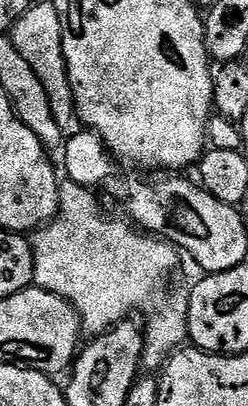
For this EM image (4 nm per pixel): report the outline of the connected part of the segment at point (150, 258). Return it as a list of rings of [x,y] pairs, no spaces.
[[[63,180],[60,186],[60,212],[47,225],[35,230],[31,238],[34,255],[35,288],[45,289],[66,299],[80,316],[83,332],[99,335],[110,331],[118,323],[129,320],[140,308],[148,312],[148,325],[144,334],[143,364],[159,370],[164,362],[189,340],[187,288],[180,289],[168,297],[168,280],[180,265],[181,250],[167,239],[157,239],[143,231],[137,231],[127,220],[107,217],[91,188]]]

